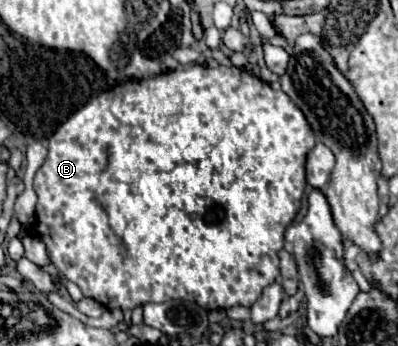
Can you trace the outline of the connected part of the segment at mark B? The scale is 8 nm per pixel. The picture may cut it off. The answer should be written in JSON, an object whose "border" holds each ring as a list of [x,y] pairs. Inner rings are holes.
{"border":[[[190,65],[188,69],[176,69],[176,71],[160,73],[150,79],[140,79],[140,81],[132,79],[122,85],[116,85],[100,93],[82,109],[78,109],[50,137],[48,157],[34,177],[34,191],[38,195],[38,203],[36,203],[36,223],[34,223],[32,235],[46,245],[48,259],[50,259],[50,263],[44,265],[42,269],[52,277],[54,283],[58,283],[64,277],[76,283],[82,289],[84,297],[90,297],[108,309],[132,311],[138,305],[164,303],[172,297],[196,301],[208,311],[230,309],[236,305],[252,307],[254,301],[260,297],[262,289],[274,283],[280,273],[278,251],[284,247],[286,227],[294,221],[300,209],[300,200],[306,186],[306,153],[312,147],[314,147],[314,133],[306,117],[302,115],[302,111],[290,101],[290,97],[286,97],[286,93],[274,91],[268,83],[250,75],[246,69],[222,67],[222,65],[216,69],[210,69],[204,65]],[[98,203],[102,205],[104,215],[106,215],[104,219],[108,221],[110,227],[104,221],[102,223],[98,221]]]}

